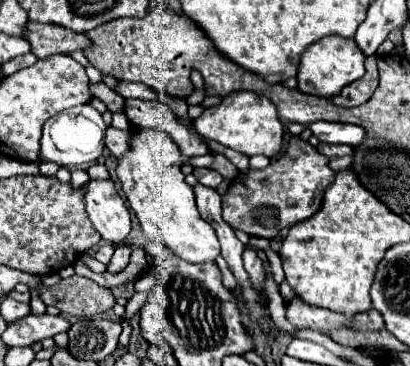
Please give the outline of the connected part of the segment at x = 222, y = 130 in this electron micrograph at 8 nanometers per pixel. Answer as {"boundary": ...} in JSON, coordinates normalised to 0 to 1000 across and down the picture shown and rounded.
{"boundary":[[[590,249],[590,254],[551,260],[532,292],[502,298],[483,325],[473,325],[473,347],[493,374],[532,385],[605,429],[649,423],[649,429],[668,434],[668,429],[678,429],[678,418],[688,407],[693,352],[673,314],[673,298],[644,260],[629,260],[629,254]]]}

